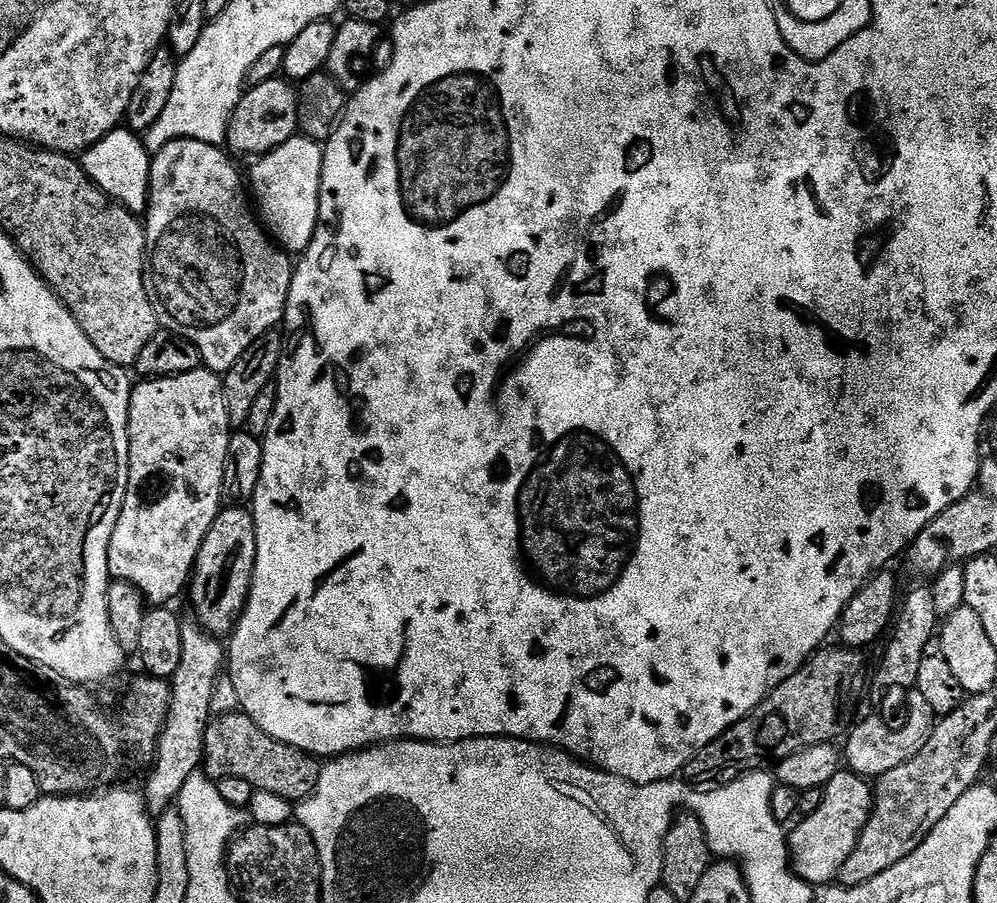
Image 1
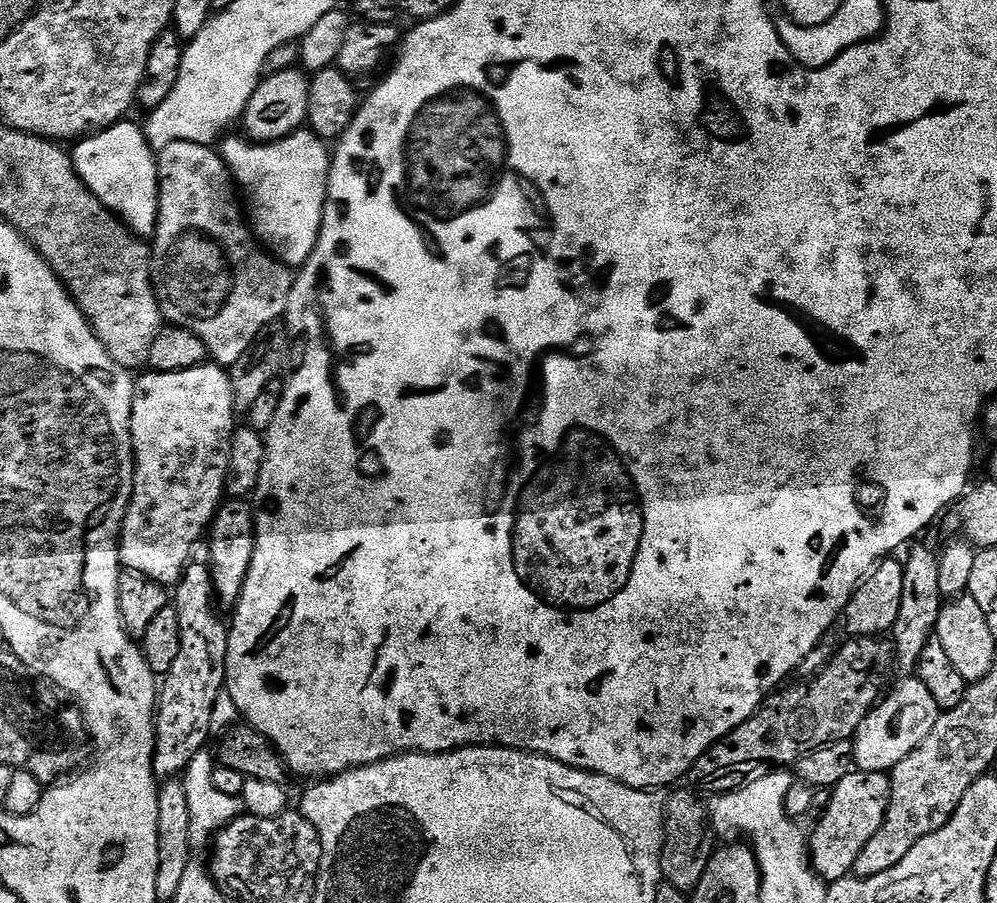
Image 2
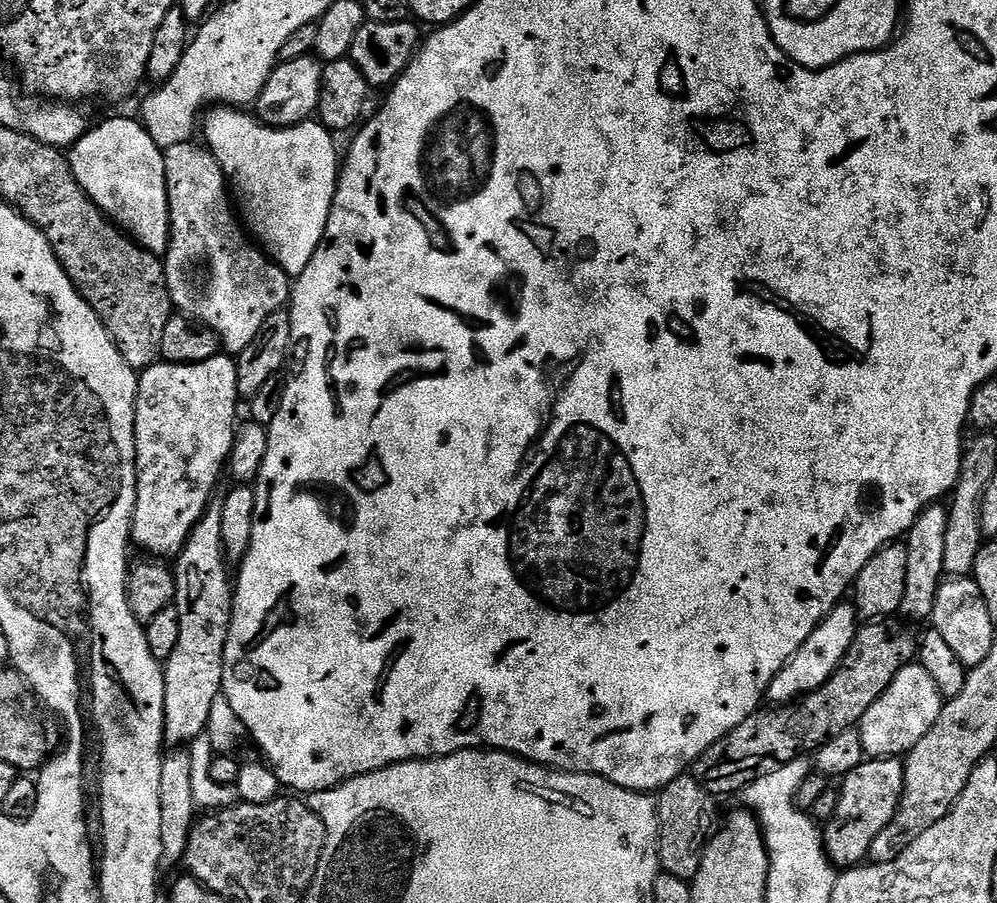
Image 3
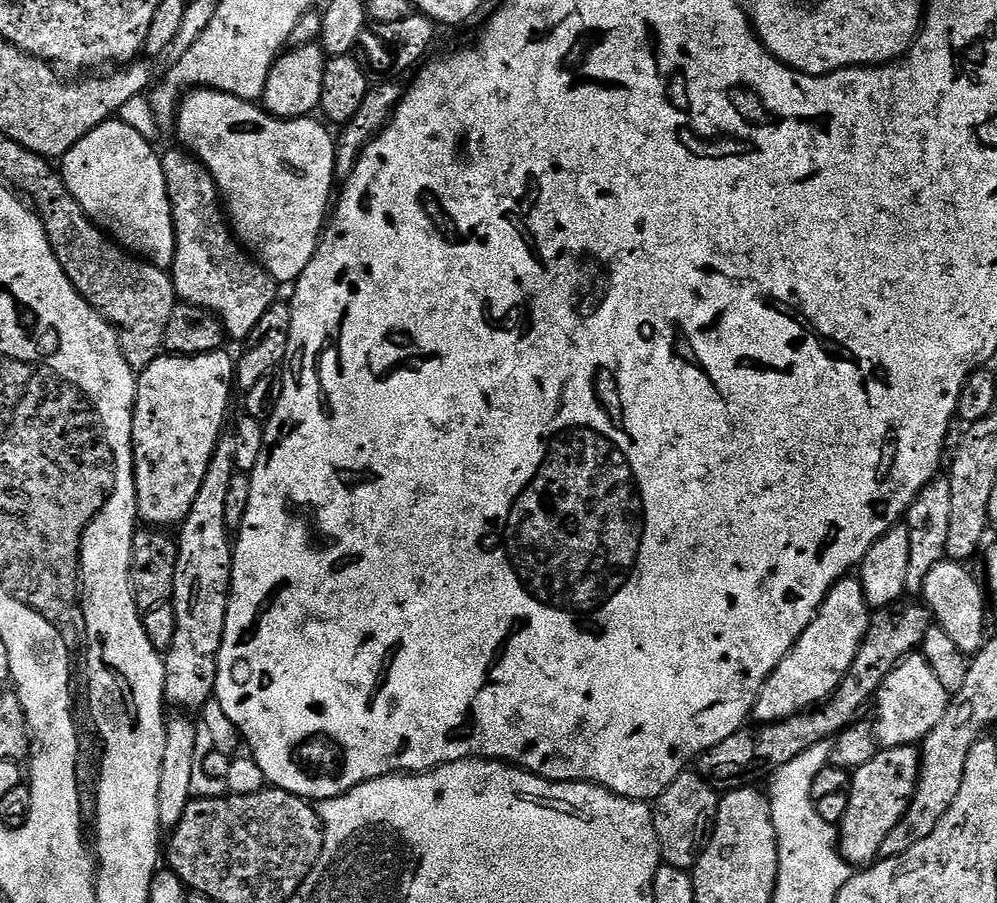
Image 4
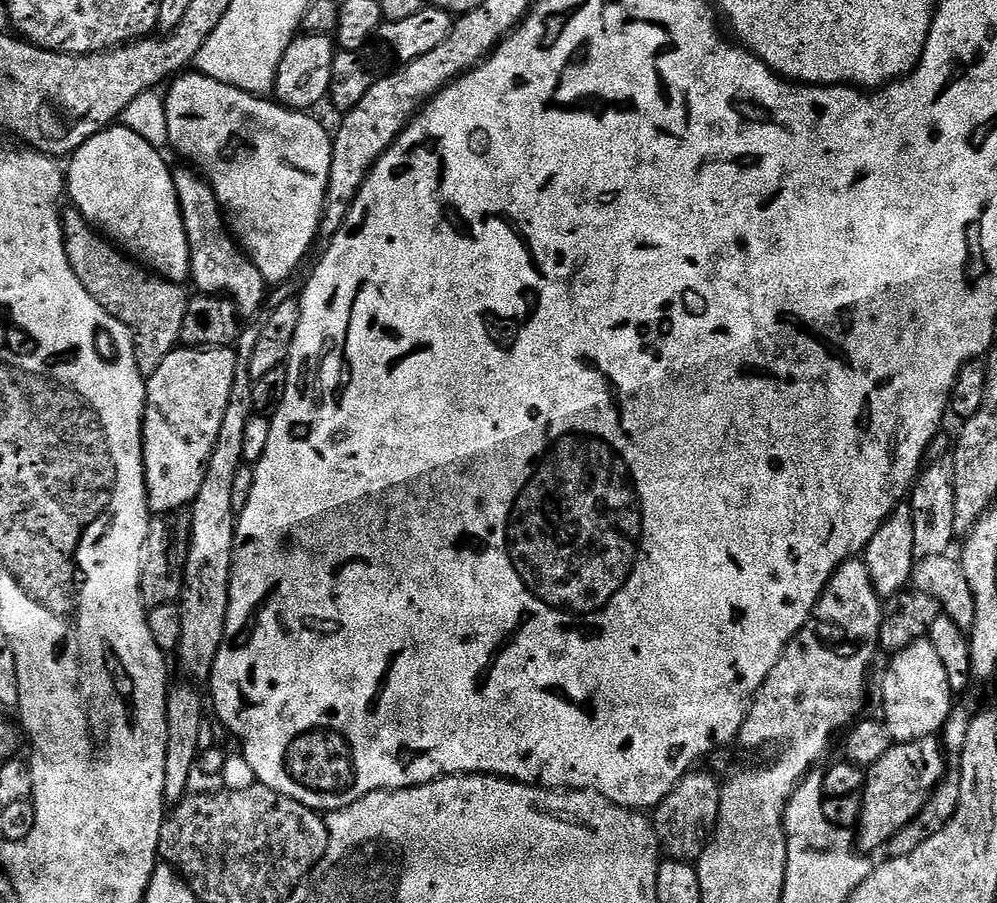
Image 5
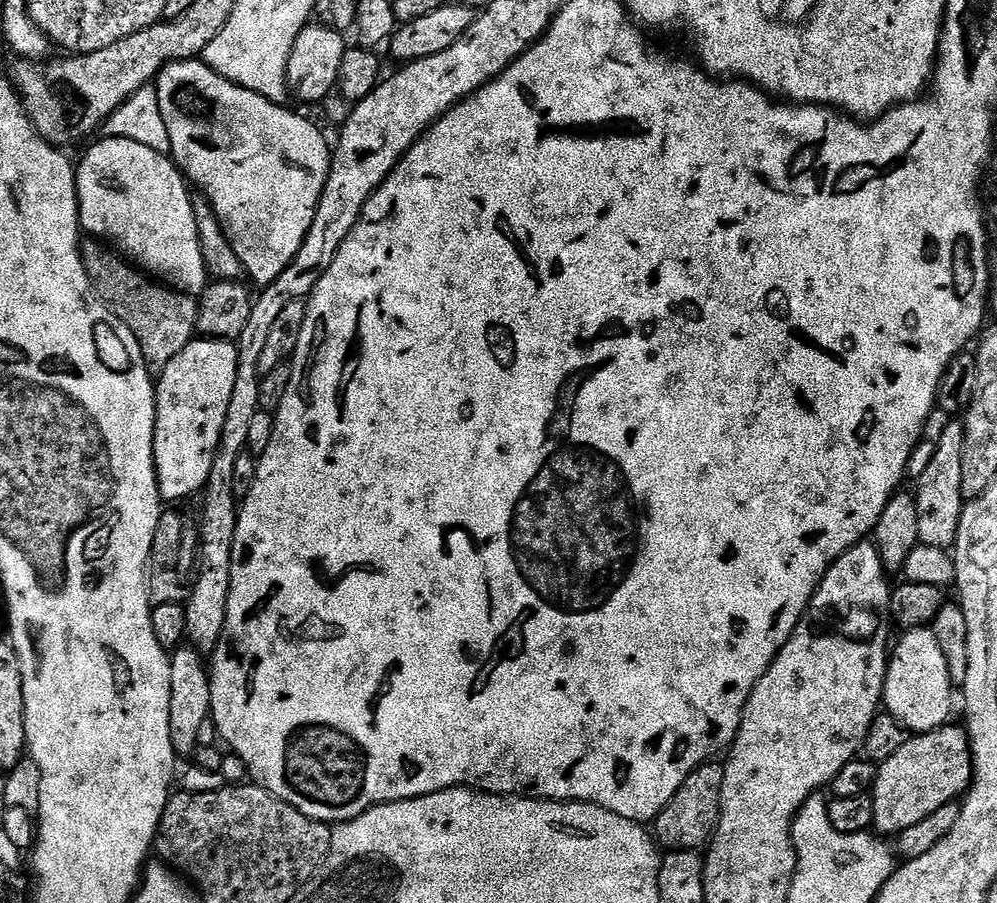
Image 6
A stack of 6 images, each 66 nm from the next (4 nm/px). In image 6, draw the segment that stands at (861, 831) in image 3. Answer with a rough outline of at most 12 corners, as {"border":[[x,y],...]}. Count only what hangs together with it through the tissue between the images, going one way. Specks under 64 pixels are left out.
{"border":[[967,731],[909,735],[879,764],[872,822],[892,838],[959,801]]}

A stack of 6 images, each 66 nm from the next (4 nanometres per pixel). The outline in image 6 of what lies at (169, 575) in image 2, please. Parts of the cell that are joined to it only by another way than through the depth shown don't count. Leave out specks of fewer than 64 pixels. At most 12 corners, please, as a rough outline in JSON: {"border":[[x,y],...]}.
{"border":[[194,338],[158,374],[161,501],[203,493],[238,374]]}

